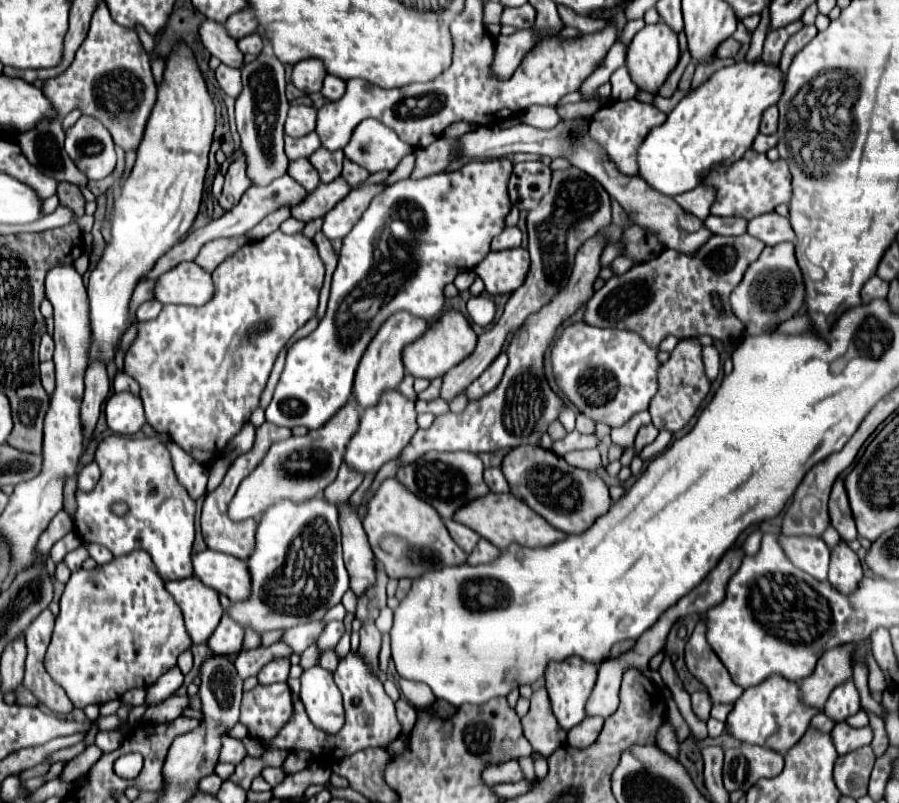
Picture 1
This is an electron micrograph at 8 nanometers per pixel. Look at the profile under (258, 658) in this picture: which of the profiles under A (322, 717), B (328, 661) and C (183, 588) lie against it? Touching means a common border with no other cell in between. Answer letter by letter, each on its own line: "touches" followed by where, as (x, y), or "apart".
A: apart
B: apart
C: apart

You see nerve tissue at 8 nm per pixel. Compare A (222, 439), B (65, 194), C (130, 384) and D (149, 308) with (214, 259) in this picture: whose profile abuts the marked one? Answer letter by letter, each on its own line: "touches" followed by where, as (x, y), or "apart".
A: touches (230, 255)
B: apart
C: apart
D: apart

